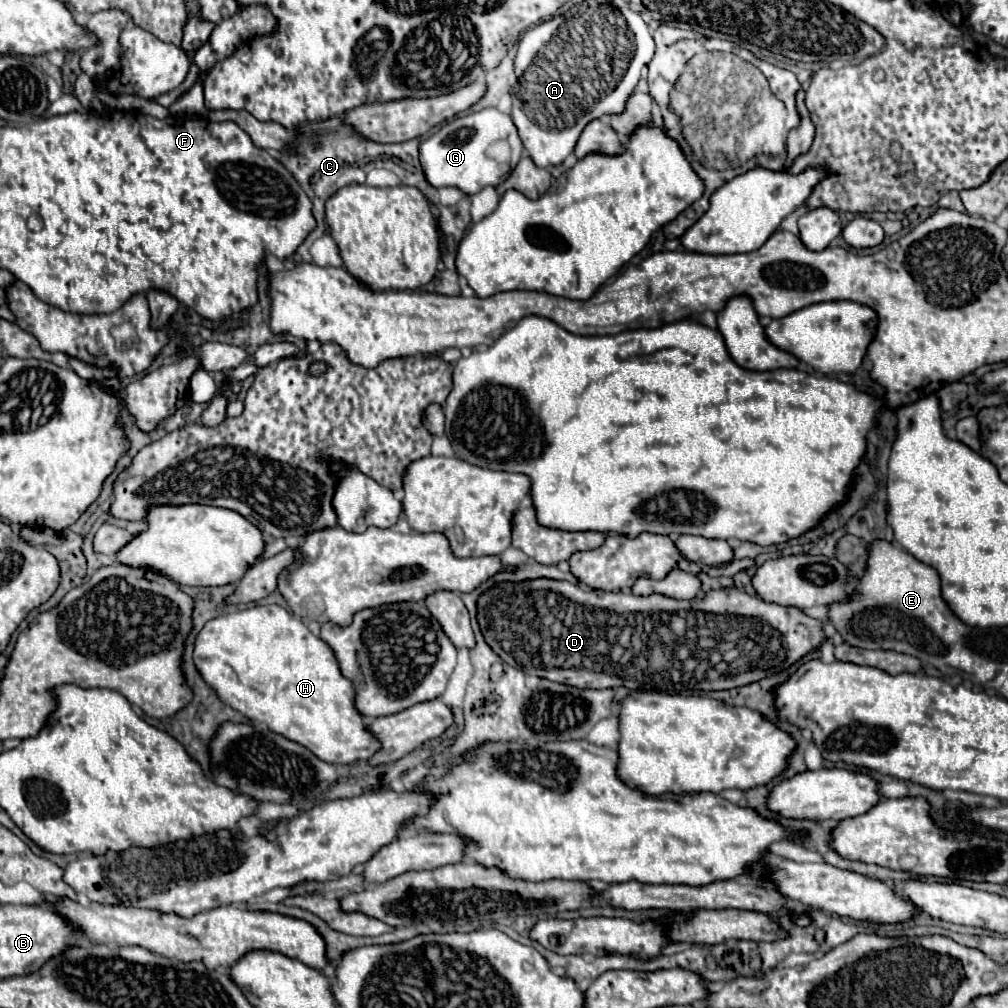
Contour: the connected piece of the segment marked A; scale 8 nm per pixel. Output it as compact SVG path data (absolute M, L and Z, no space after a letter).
M585 1L563 15L557 15L549 21L543 21L541 25L531 27L517 47L515 69L523 69L523 73L519 77L511 117L535 165L561 165L573 153L575 143L589 121L621 113L621 109L625 109L625 101L629 101L629 93L633 93L635 85L641 79L643 67L647 67L647 63L653 59L653 53L655 43L641 15L623 15L613 5Z

